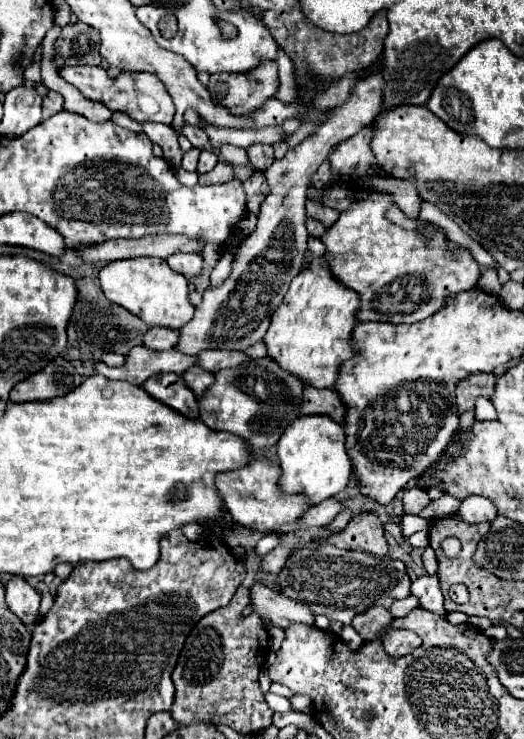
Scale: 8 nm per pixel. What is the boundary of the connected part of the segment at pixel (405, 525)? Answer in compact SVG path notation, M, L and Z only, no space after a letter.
M405 513L402 516L402 533L405 537L417 531L431 531L431 521L423 519L417 515L409 515Z

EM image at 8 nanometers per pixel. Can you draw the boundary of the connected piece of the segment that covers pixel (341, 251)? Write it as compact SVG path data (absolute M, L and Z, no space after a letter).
M361 195L349 205L349 209L341 213L337 223L329 227L321 237L321 243L325 245L323 259L329 267L333 267L333 277L345 287L353 287L353 291L361 299L359 311L355 315L357 321L417 323L439 311L439 307L443 307L445 303L445 297L473 289L481 275L479 263L473 259L473 255L465 247L459 247L457 243L449 241L443 229L433 225L427 237L421 237L417 231L405 231L391 223L385 217L385 211L391 205L393 201L387 199L387 195Z

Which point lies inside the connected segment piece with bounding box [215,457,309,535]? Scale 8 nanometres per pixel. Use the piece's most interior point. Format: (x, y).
(252, 496)

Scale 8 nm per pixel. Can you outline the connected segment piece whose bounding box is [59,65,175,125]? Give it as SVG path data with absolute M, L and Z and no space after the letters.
M76 65L69 67L61 67L59 75L71 83L73 87L77 87L89 101L97 101L107 105L111 111L121 111L125 115L129 115L131 119L139 121L139 123L147 123L147 121L155 121L155 123L165 123L171 125L173 123L173 115L175 115L175 105L165 89L165 85L151 73L137 73L137 71L121 71L115 79L111 79L107 75L106 70L100 66Z

